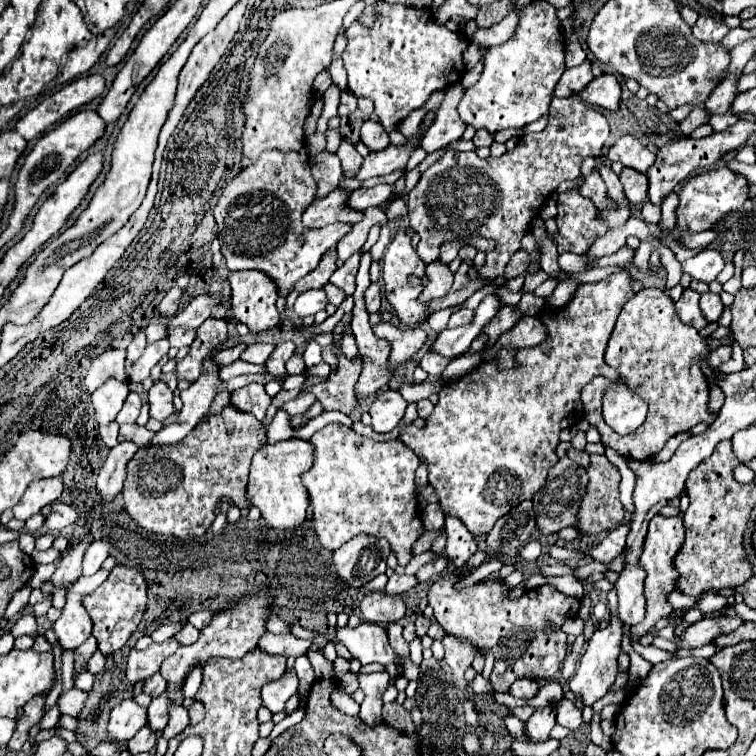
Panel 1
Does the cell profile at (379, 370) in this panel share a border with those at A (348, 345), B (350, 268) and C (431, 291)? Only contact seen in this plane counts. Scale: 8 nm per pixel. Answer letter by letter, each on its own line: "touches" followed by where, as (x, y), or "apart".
A: touches (354, 337)
B: touches (356, 275)
C: apart

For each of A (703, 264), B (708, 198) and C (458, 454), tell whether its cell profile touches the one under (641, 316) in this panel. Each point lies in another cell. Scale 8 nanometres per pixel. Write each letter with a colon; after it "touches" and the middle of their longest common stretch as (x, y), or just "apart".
A: apart
B: apart
C: touches (611, 383)

